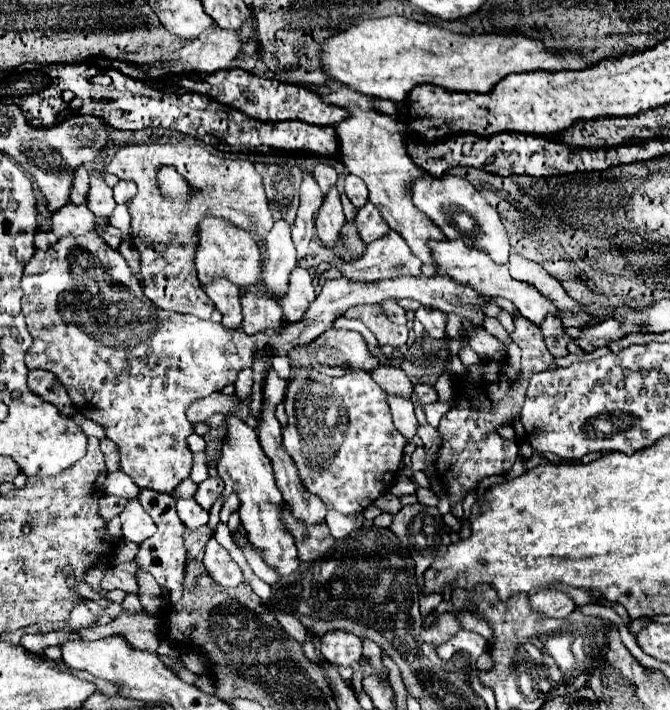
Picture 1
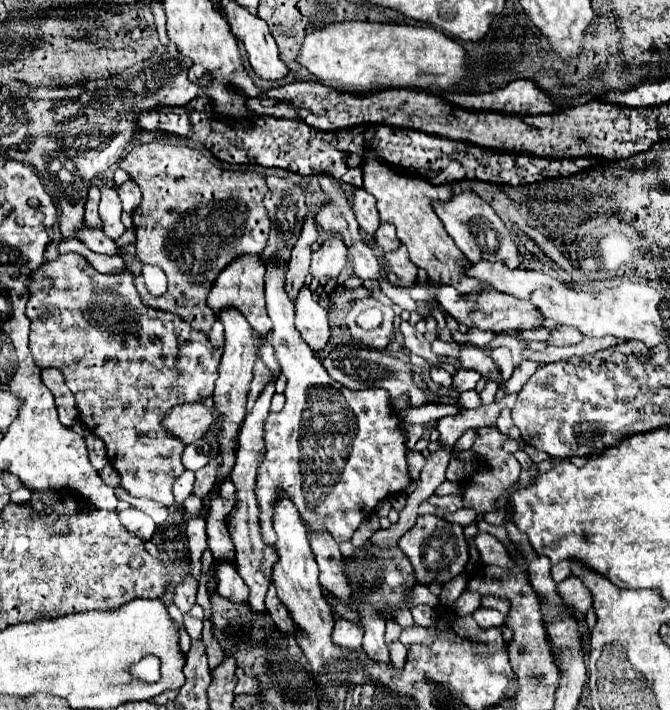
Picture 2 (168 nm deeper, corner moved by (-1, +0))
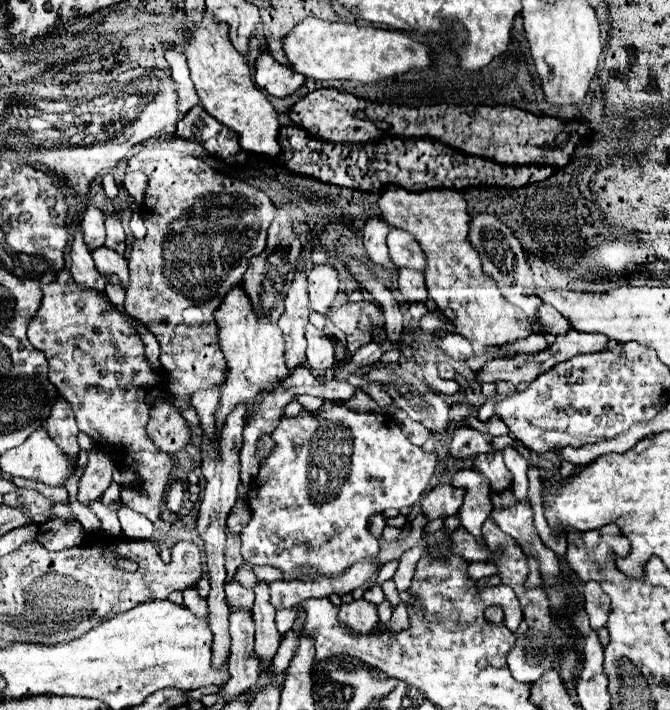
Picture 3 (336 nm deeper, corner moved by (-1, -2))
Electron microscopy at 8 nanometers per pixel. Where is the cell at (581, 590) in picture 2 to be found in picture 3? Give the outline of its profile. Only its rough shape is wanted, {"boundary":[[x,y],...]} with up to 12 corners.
{"boundary":[[597,582],[583,590],[591,628],[605,626],[609,596]]}

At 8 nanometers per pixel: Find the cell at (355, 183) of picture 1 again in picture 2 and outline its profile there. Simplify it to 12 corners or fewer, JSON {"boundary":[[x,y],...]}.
{"boundary":[[355,190],[353,212],[367,234],[381,224],[375,198]]}

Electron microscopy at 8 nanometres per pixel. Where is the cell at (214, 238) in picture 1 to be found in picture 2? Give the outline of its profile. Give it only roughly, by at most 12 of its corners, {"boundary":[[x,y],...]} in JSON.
{"boundary":[[231,262],[207,304],[215,316],[241,312],[257,338],[271,334],[265,310],[265,264]]}

